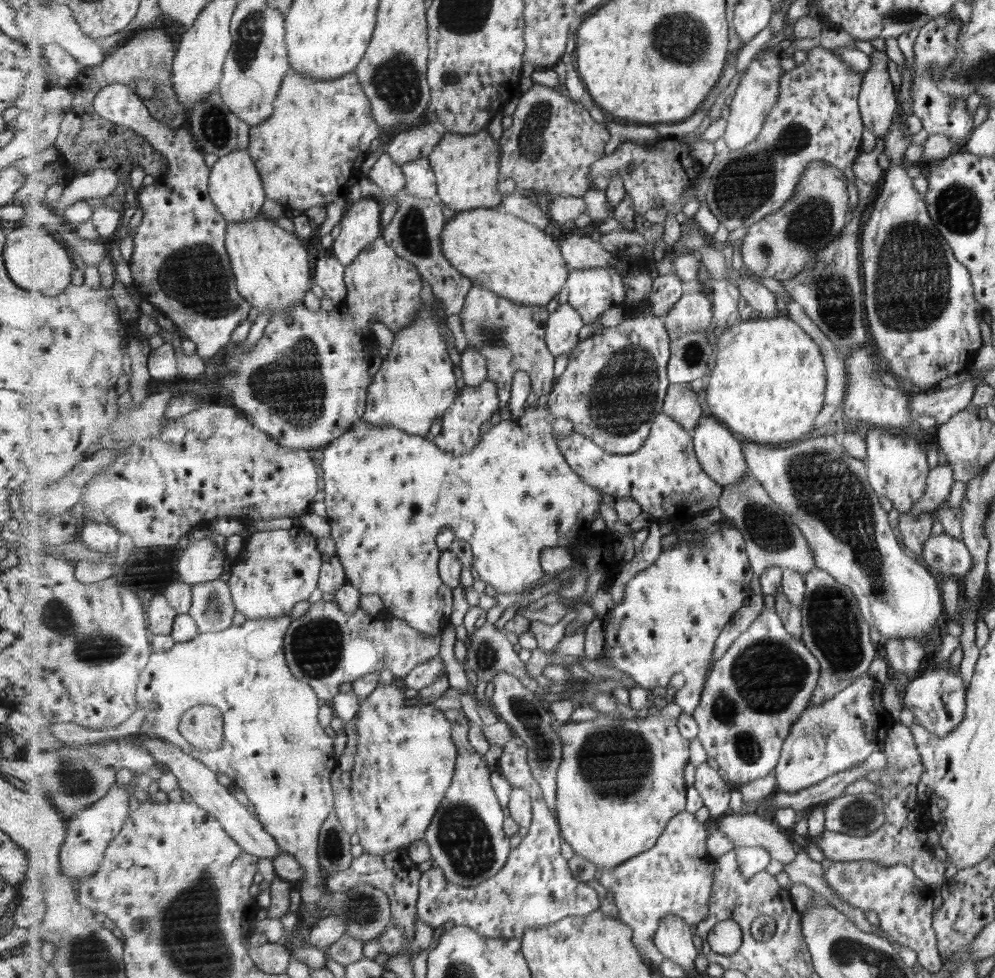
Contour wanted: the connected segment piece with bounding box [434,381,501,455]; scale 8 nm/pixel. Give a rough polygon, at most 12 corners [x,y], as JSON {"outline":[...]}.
{"outline":[[497,384],[459,390],[445,411],[440,450],[465,454],[501,412]]}

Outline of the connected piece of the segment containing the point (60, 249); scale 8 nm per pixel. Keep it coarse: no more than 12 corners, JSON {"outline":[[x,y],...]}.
{"outline":[[46,218],[10,226],[3,264],[30,293],[57,297],[73,262]]}

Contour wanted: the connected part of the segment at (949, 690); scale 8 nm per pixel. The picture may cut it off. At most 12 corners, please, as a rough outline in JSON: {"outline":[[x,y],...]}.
{"outline":[[947,666],[903,687],[903,707],[937,738],[964,715],[966,687]]}

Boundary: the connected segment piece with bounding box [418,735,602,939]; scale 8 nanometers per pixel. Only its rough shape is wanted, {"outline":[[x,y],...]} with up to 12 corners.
{"outline":[[513,735],[500,768],[532,826],[479,886],[422,874],[418,918],[521,939],[601,908]]}

